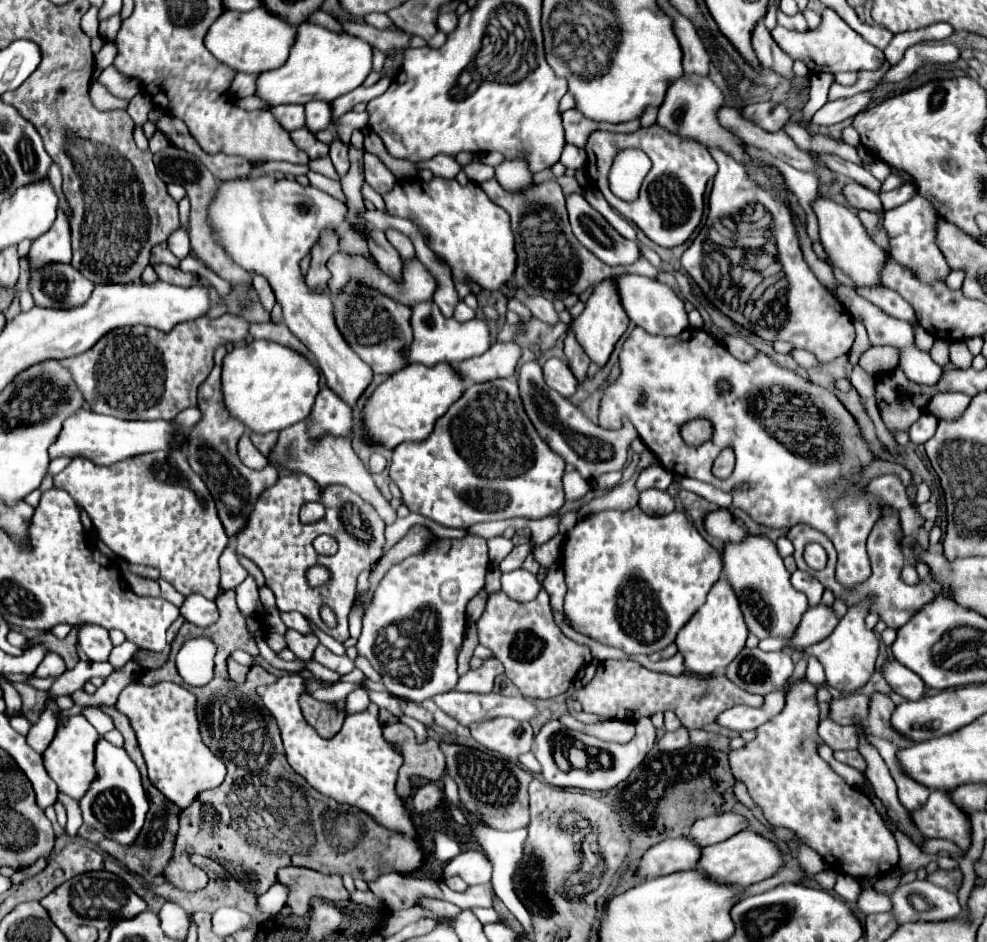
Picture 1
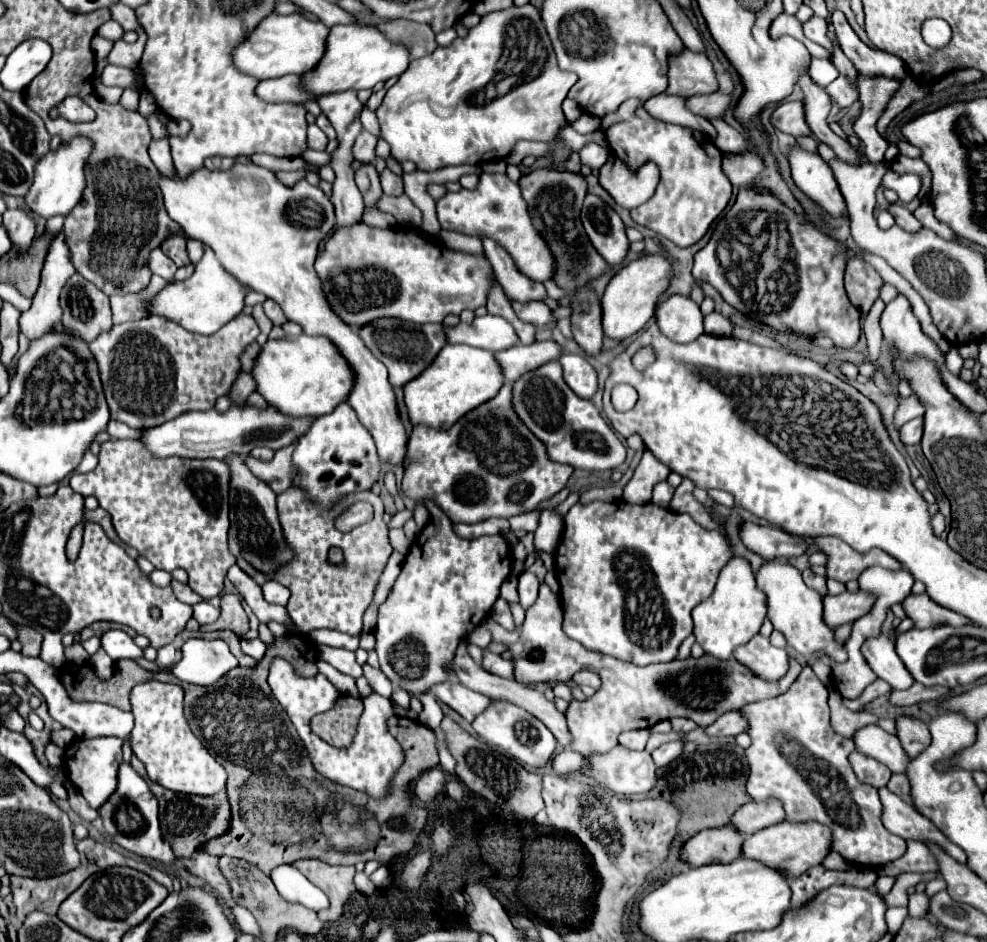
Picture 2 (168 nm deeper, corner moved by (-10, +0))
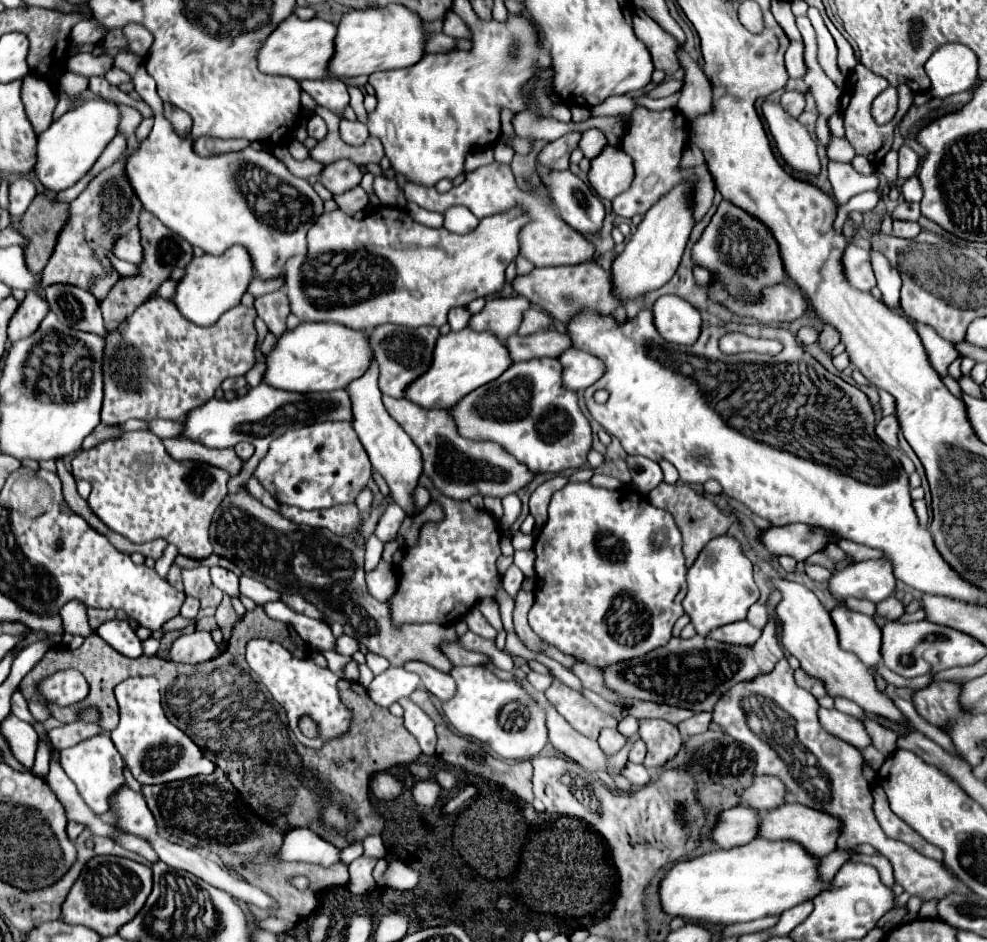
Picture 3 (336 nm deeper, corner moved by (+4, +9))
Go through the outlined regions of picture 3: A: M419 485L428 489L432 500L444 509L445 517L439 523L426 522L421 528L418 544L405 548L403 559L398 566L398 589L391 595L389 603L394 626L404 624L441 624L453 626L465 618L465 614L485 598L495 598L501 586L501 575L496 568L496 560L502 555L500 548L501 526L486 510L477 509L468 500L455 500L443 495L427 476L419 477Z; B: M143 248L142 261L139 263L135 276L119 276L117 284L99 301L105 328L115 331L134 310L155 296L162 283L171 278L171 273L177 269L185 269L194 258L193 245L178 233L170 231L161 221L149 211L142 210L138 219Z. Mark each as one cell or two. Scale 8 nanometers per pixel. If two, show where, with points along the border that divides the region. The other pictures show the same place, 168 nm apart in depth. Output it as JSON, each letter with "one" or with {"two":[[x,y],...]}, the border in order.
{"A":"one","B":"one"}

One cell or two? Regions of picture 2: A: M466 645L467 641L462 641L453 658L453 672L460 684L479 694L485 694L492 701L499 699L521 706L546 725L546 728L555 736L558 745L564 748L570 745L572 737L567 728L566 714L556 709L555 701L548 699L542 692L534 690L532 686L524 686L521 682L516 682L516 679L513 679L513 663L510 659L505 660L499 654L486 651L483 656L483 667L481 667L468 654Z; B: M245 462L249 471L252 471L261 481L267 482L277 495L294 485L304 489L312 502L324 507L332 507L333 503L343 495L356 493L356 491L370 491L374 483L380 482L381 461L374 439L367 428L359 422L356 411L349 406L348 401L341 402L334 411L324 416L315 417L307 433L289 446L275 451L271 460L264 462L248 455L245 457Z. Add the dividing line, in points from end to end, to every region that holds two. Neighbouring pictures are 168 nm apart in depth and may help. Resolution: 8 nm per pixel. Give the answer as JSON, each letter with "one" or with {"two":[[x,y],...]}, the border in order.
{"A":{"two":[[483,666],[491,673],[512,679]]},"B":{"two":[[296,440],[291,455],[292,463],[296,469],[292,477],[292,484]]}}

